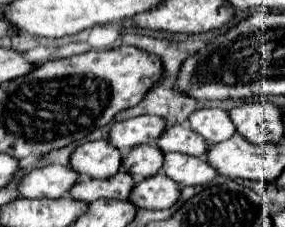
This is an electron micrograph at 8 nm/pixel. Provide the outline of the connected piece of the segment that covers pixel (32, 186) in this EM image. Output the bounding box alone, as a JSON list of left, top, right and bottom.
[18,166,78,198]

